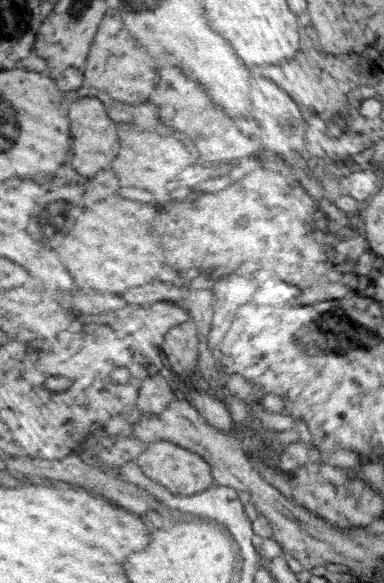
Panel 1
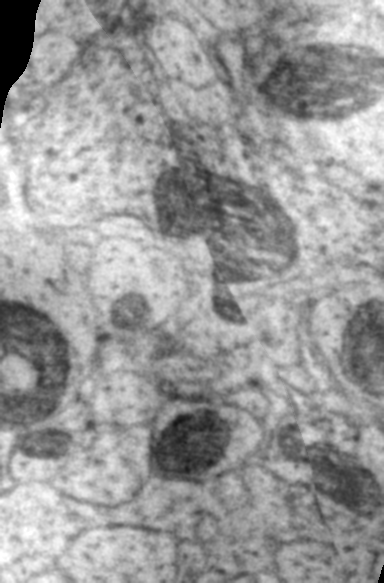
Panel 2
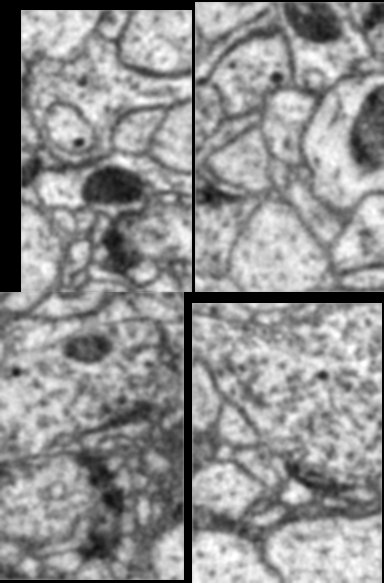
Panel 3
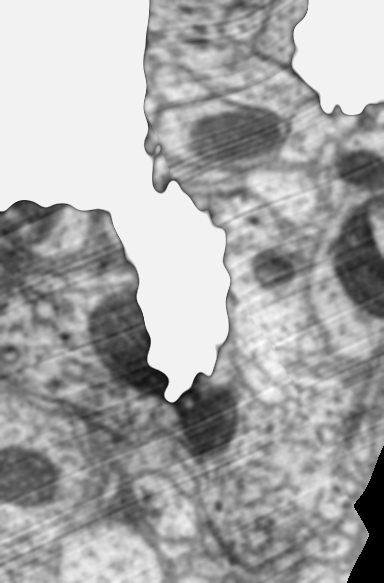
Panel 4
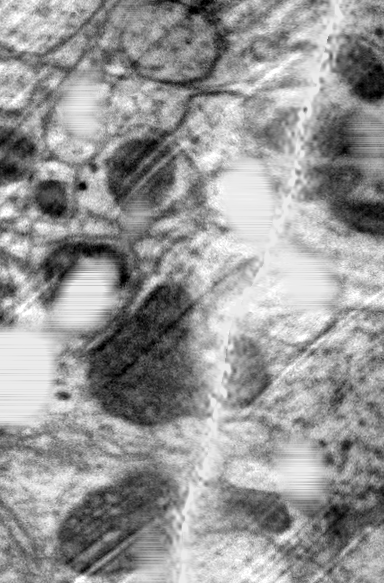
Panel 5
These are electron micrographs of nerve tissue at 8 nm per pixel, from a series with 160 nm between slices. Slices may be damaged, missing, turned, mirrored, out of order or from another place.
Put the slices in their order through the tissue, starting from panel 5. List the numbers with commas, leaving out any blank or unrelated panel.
5, 2, 4, 3, 1

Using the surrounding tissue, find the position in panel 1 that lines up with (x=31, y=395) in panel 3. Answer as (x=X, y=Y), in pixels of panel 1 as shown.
(x=351, y=378)

